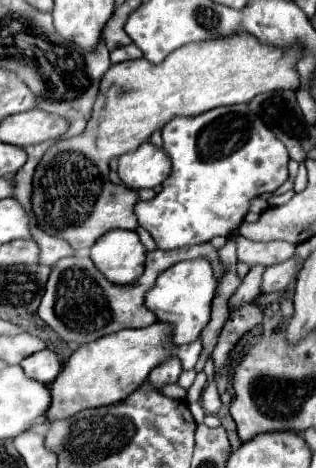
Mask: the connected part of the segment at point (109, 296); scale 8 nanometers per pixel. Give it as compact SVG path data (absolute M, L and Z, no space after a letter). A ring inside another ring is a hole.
M196 244L196 246L184 246L184 248L174 248L174 250L154 250L148 252L146 258L146 272L132 282L130 286L120 286L112 284L104 278L104 274L94 266L90 256L68 256L56 262L52 268L52 274L46 282L46 292L44 298L38 306L38 316L64 340L64 342L76 342L76 344L88 344L94 342L106 334L124 330L124 328L144 328L156 322L156 316L144 308L144 292L148 292L158 274L168 270L180 260L192 260L198 256L206 256L214 264L216 278L222 278L224 268L218 262L218 252L214 250L212 244ZM68 306L78 306L78 312L72 314L66 310Z

